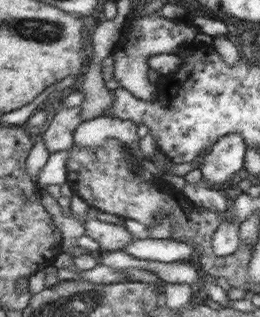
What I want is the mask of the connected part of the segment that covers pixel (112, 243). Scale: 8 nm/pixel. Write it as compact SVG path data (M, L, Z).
M85 219L85 235L91 237L100 251L121 251L133 240L123 224L103 223L99 219Z

